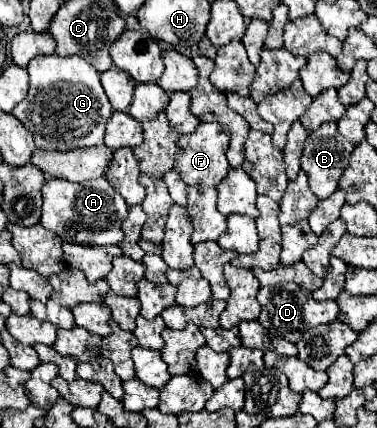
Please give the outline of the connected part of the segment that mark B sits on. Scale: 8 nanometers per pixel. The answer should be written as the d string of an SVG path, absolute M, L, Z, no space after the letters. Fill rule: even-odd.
M323 123L309 133L301 157L301 169L307 173L317 199L327 199L339 187L339 179L349 165L353 149L355 145L339 137L335 123Z

